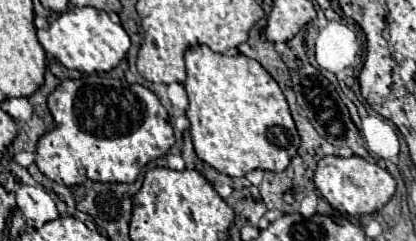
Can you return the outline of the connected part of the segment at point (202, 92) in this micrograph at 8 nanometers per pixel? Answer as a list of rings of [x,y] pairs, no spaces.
[[[204,44],[188,48],[184,60],[186,60],[186,74],[188,74],[184,86],[190,102],[186,108],[186,118],[190,120],[190,134],[198,158],[230,178],[246,176],[256,168],[272,170],[272,172],[286,170],[290,158],[296,154],[300,146],[300,138],[294,120],[290,116],[286,98],[280,86],[276,84],[276,80],[256,60],[246,58],[242,54],[238,56],[216,54]]]

